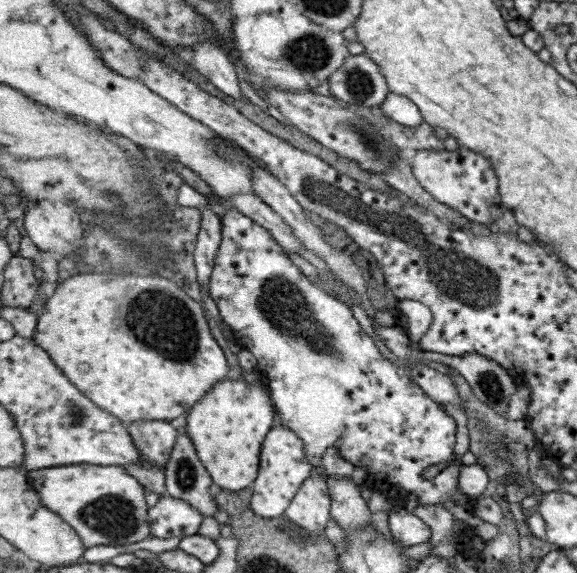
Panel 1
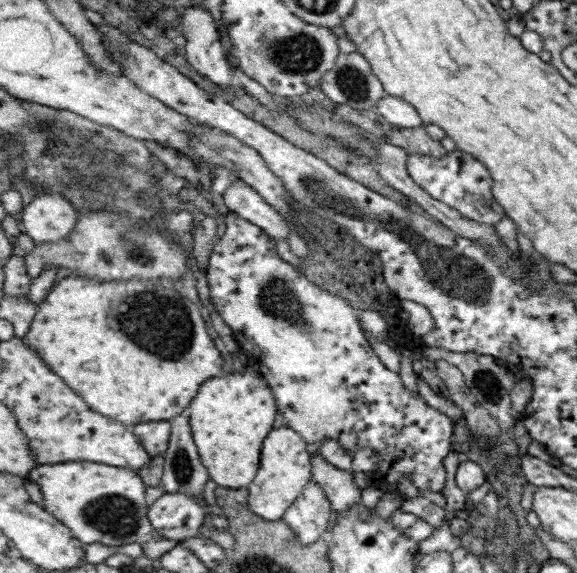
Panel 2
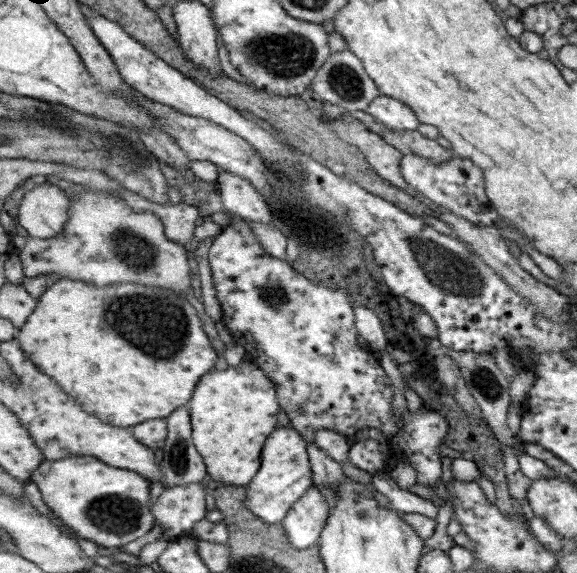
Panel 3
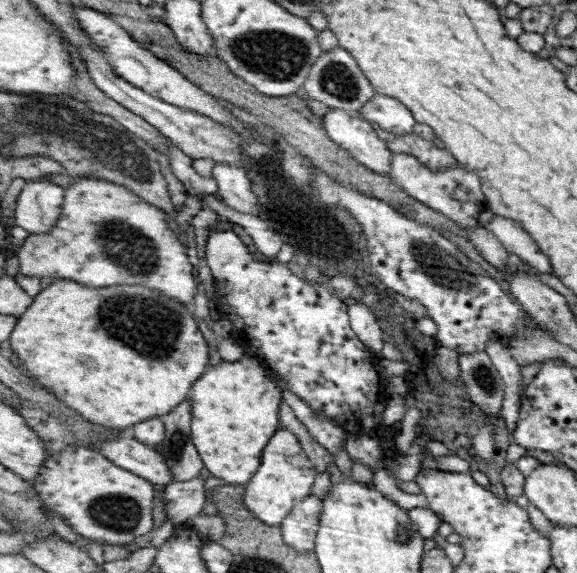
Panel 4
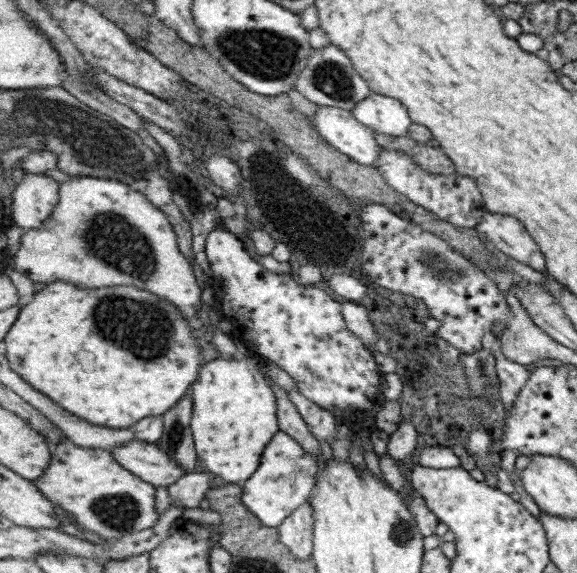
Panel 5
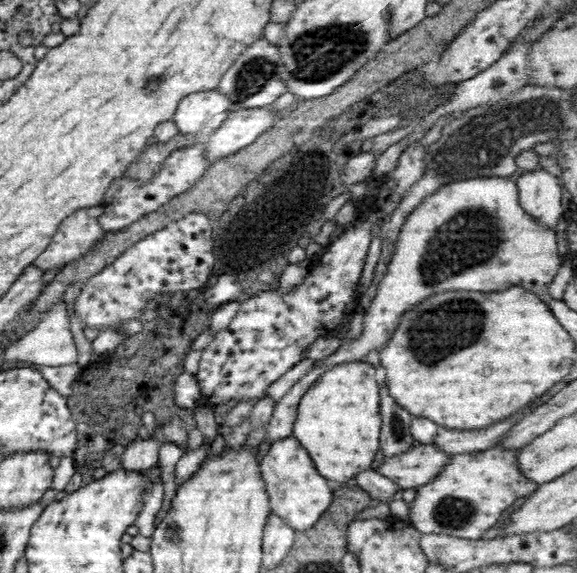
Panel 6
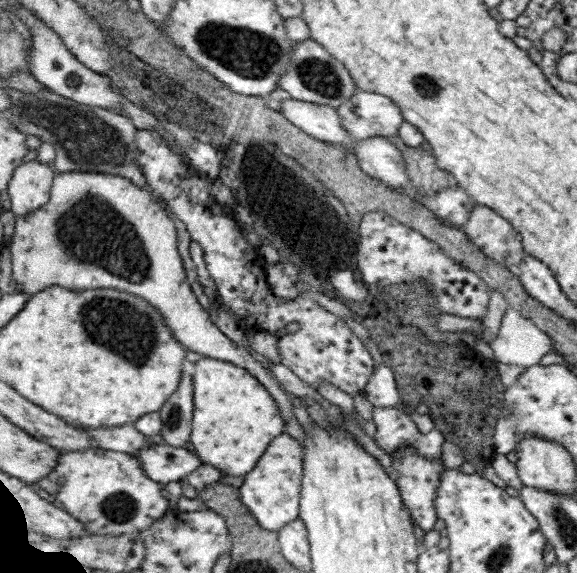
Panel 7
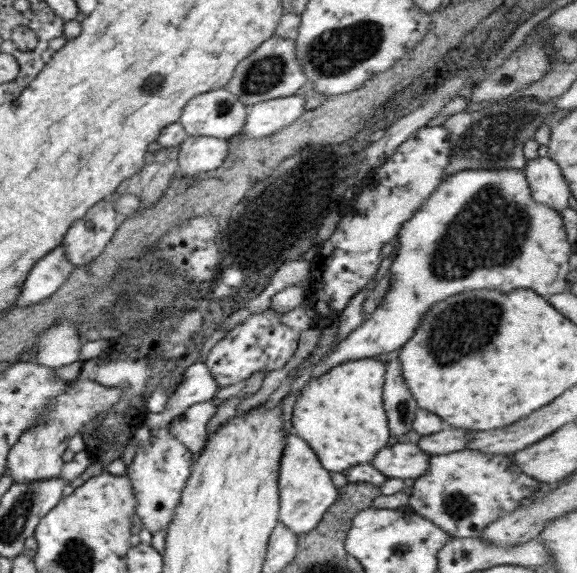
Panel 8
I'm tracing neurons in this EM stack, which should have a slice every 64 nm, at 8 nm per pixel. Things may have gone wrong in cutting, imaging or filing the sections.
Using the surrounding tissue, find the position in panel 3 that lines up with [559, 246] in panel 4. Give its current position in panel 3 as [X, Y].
[559, 246]

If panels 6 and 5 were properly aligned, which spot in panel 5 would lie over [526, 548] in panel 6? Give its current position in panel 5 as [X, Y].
[46, 545]

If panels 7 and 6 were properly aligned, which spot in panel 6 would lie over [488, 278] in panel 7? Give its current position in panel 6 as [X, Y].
[84, 281]

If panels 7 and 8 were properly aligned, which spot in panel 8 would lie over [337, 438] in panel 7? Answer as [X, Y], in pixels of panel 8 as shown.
[239, 438]

